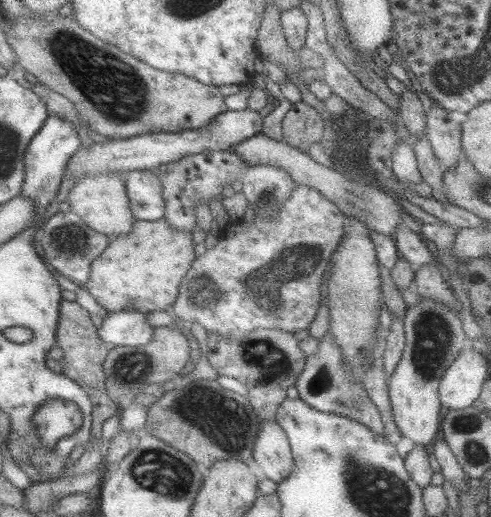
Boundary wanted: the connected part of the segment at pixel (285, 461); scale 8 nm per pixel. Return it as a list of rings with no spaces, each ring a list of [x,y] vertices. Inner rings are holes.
[[[265,421],[265,429],[261,433],[261,439],[257,440],[257,461],[265,469],[267,477],[281,483],[285,481],[297,469],[296,457],[287,430],[277,421]]]

